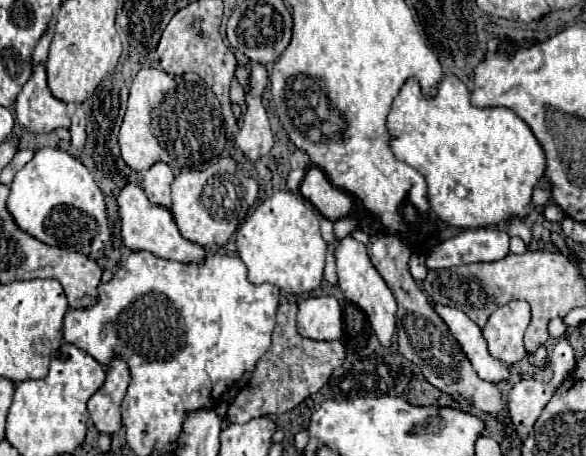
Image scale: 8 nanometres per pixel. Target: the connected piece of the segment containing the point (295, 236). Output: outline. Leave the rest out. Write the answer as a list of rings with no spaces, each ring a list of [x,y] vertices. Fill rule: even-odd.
[[[289,191],[267,197],[237,229],[237,251],[249,269],[251,283],[273,283],[289,293],[309,293],[323,281],[327,243],[319,233],[315,207]]]

